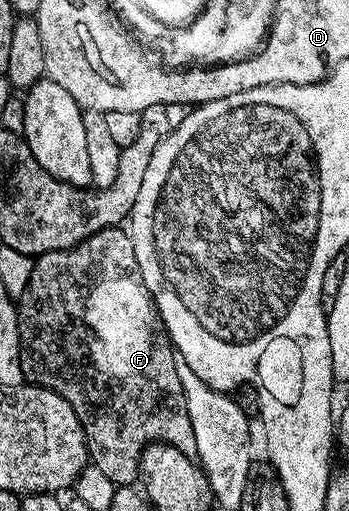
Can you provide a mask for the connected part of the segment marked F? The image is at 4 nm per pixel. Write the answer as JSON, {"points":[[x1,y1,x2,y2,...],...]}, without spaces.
{"points":[[121,226,100,229,100,233,90,235,84,241,80,241,75,247,49,251,34,259,32,277,26,286,26,292,17,300,18,308,18,356,22,362,22,373,25,382,30,385,47,387,55,391,60,397,64,397,74,407,76,417,86,434,86,450,89,462,96,469,100,469,108,476,108,481,115,485,130,485,140,475,140,464,142,462,142,448,148,443,171,443,174,448,179,449,185,456,195,458,196,435,192,428,192,419,188,415,185,393,180,383,178,369,176,369,176,352,174,344,170,342,170,333,162,323,162,314,158,312,158,306,154,298,150,296,148,285,140,273,140,261,136,257,136,249,132,245,132,237,129,230]]}

